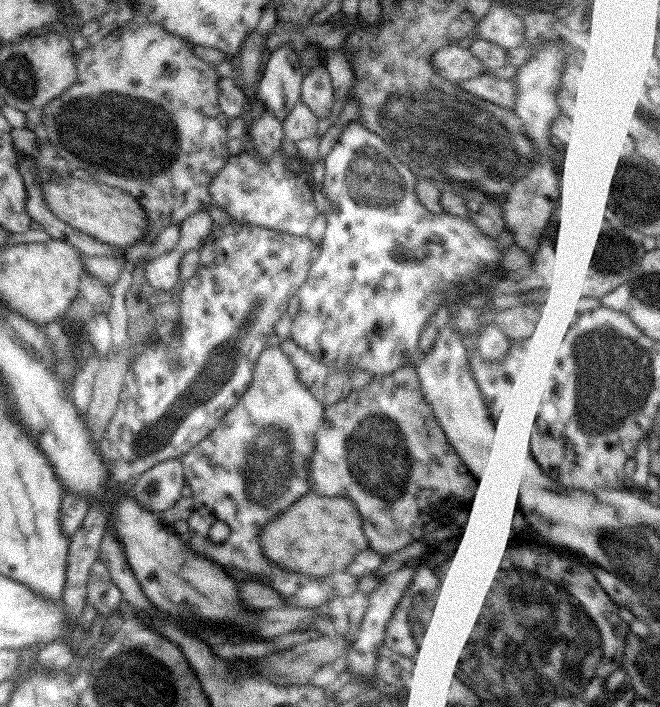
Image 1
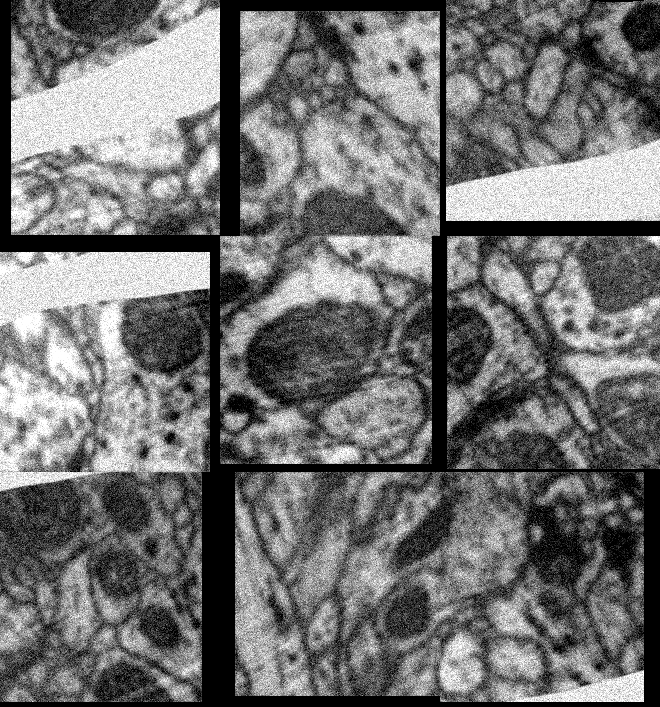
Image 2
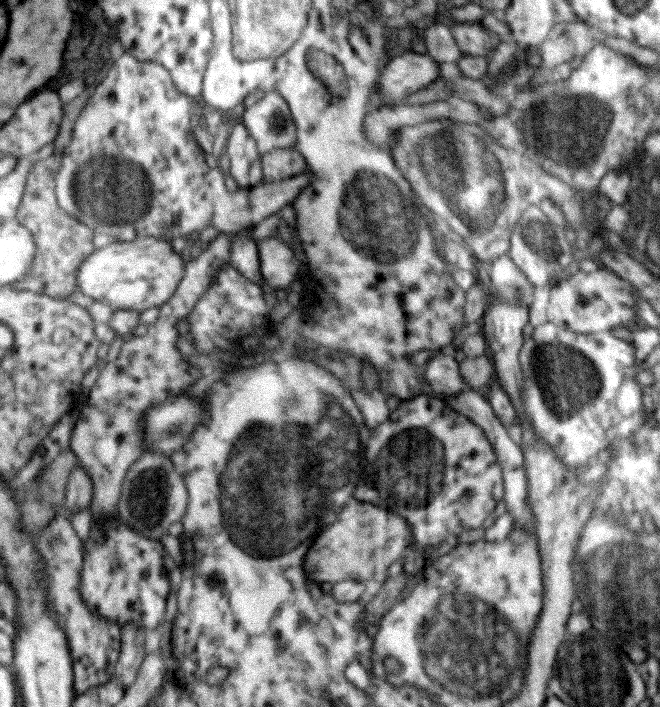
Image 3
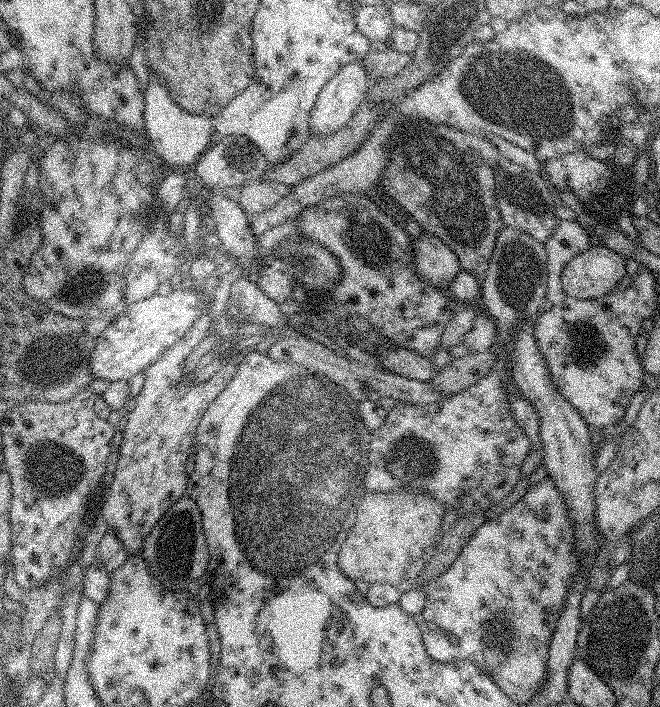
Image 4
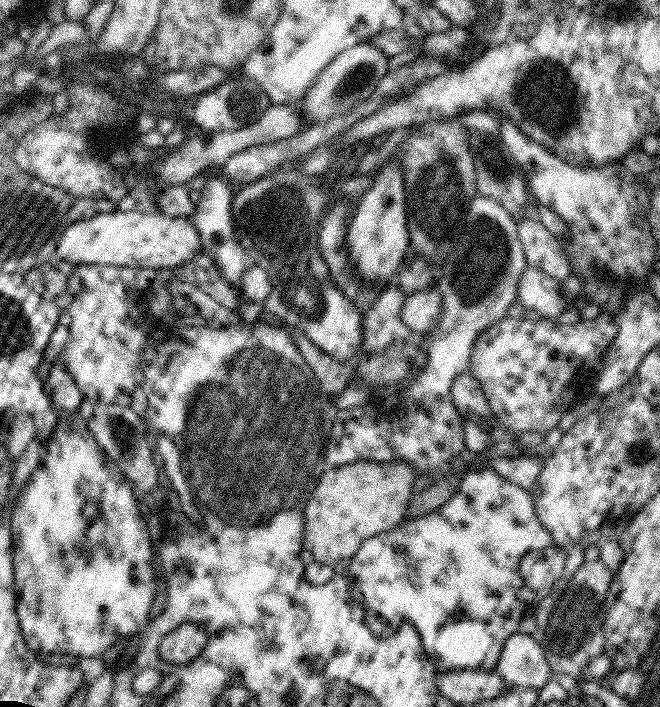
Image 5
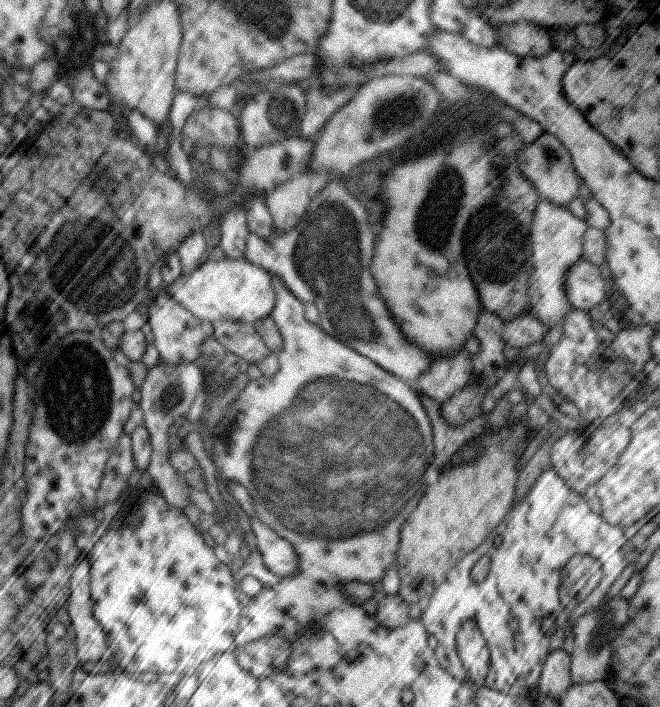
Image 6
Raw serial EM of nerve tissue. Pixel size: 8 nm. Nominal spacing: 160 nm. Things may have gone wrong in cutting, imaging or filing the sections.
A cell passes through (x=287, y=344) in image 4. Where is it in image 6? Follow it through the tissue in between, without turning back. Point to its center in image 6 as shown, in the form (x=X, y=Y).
(x=242, y=340)

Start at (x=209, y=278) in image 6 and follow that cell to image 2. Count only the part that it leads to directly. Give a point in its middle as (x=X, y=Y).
(x=135, y=140)

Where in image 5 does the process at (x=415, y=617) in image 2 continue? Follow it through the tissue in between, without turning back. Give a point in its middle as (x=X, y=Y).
(x=121, y=432)

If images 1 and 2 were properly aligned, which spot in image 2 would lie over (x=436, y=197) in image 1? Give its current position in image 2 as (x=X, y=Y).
(x=4, y=563)

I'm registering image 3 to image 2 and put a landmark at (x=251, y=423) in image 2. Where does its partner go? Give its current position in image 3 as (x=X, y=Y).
(x=228, y=584)

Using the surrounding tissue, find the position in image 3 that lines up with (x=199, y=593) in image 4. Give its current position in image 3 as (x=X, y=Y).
(x=174, y=541)

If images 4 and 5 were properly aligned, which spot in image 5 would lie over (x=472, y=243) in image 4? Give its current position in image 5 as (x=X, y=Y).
(x=431, y=214)

